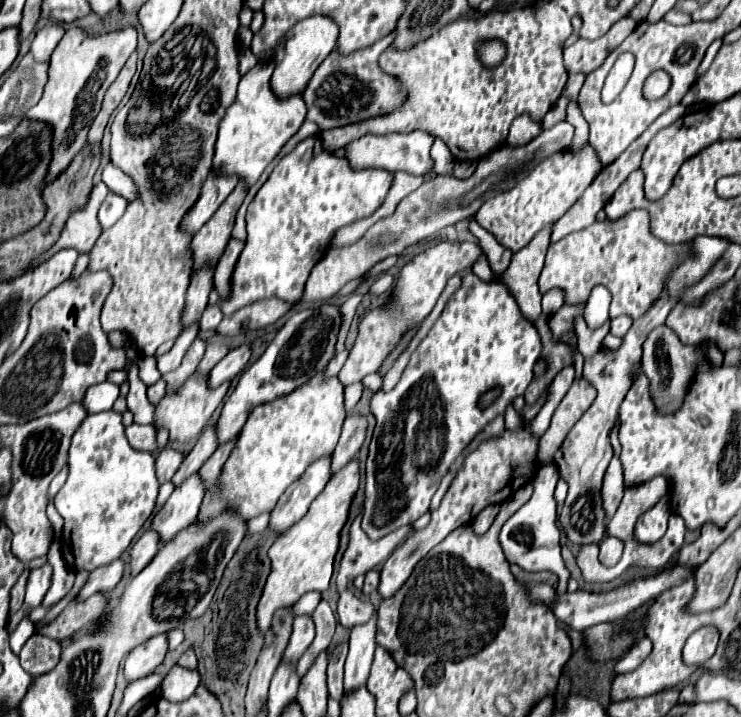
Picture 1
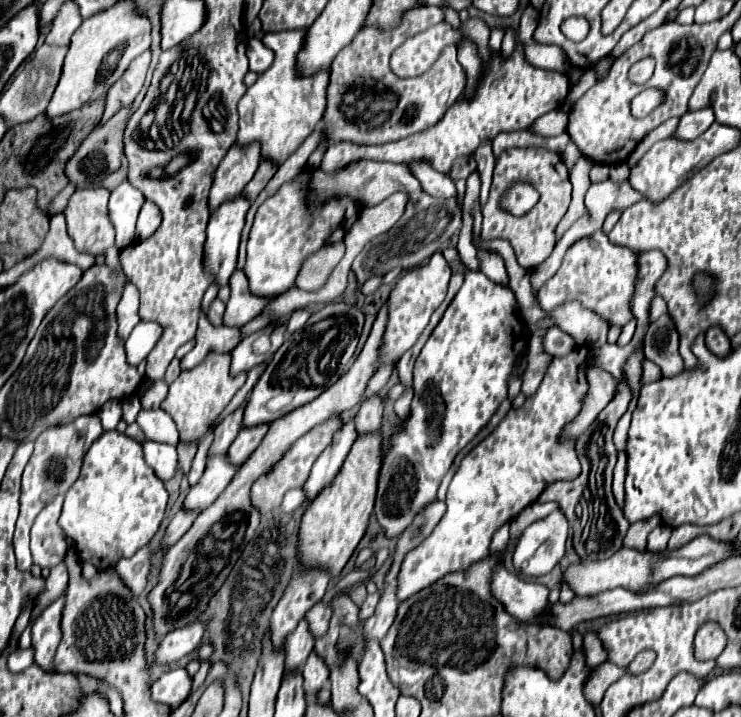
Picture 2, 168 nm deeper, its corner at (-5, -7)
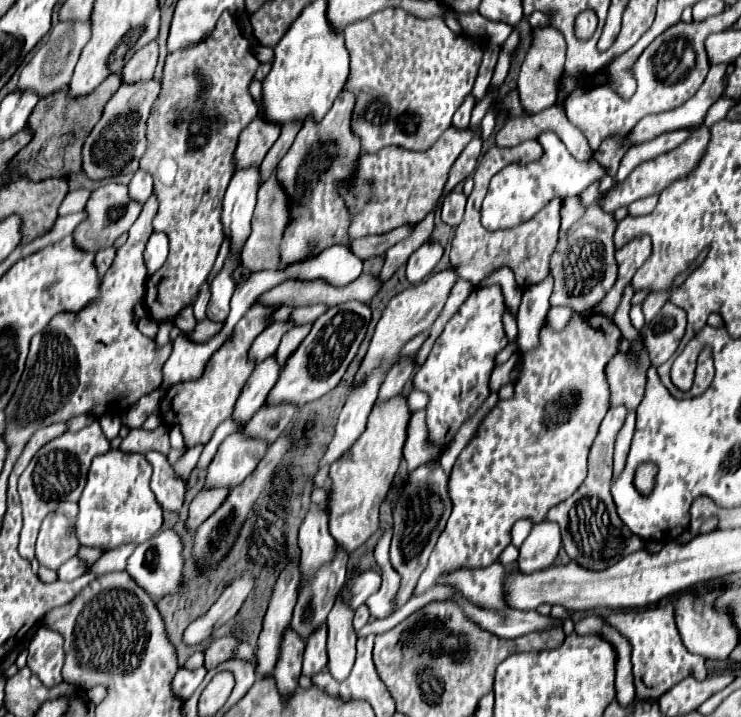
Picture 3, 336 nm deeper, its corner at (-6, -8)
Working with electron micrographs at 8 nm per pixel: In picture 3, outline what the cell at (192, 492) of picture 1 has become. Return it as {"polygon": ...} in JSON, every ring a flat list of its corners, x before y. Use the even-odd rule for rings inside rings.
{"polygon":[[243,433,229,435,217,449,205,479,205,489,223,487,233,489,247,475,251,475,257,463,263,459,267,445,259,439,247,439]]}

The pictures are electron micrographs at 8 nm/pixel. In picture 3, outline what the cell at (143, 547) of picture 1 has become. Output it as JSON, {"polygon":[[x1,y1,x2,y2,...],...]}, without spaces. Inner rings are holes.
{"polygon":[[209,489,209,491,201,491,193,501,191,501,191,509,189,509,189,517,185,521,185,527,189,531,197,529,227,497,229,489]]}

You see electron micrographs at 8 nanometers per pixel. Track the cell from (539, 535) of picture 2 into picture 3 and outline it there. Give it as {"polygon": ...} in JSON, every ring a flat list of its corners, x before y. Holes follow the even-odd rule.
{"polygon":[[541,521,533,525,533,531,519,549,519,569,523,573,535,573,547,569,557,559,561,549,561,529,553,521]]}

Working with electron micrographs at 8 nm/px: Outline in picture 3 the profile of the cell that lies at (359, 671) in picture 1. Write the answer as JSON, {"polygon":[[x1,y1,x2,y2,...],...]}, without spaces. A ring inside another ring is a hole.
{"polygon":[[417,467,411,473,411,487,403,491,403,499,395,505,393,519,393,541,391,541,391,565,401,575,401,587,393,599,395,609,405,605,405,601,411,597,415,583,427,565,429,553,435,547,447,519,451,515,451,499,447,493,447,477,441,471,441,467,435,467,435,471,427,471,427,467]]}

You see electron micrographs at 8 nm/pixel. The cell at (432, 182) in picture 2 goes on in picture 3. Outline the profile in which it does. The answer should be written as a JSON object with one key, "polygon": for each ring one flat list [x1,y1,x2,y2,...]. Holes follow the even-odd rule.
{"polygon":[[455,191,455,195,447,195,443,199,443,205,441,205,441,219,443,223,455,227,461,223,463,219,463,211,465,211,465,195,461,191]]}

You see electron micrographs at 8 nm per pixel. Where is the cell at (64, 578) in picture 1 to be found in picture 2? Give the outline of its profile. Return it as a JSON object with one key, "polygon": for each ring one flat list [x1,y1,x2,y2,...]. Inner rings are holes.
{"polygon":[[64,598,56,600,42,612,42,620,36,620,32,626,32,650,34,650,34,664,40,666,44,672,54,670,54,654,58,642,62,638,60,632,60,618,62,618]]}

